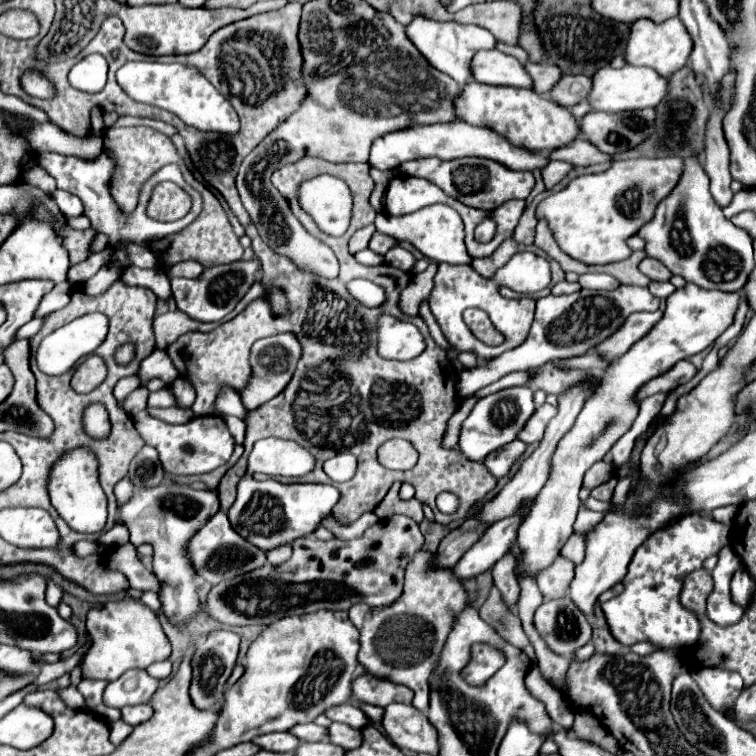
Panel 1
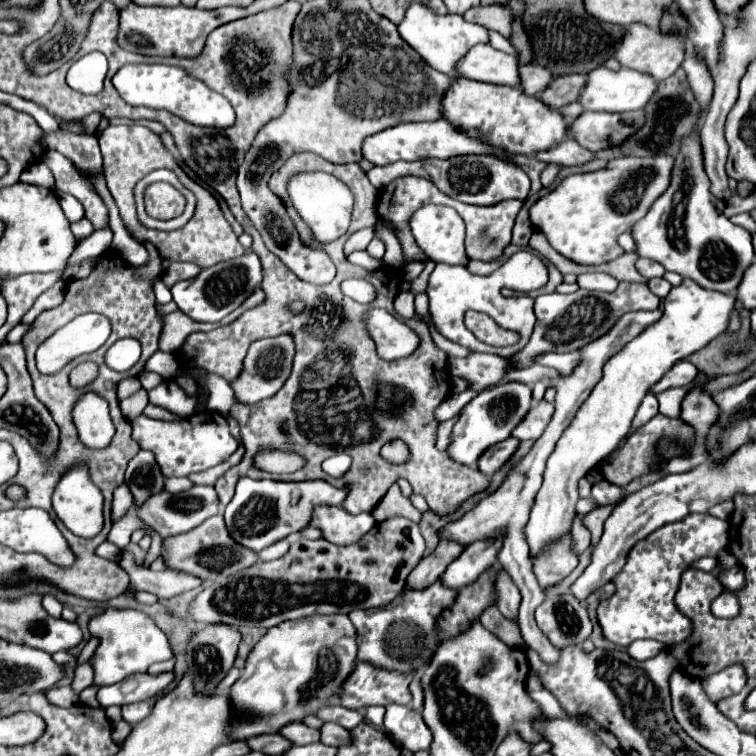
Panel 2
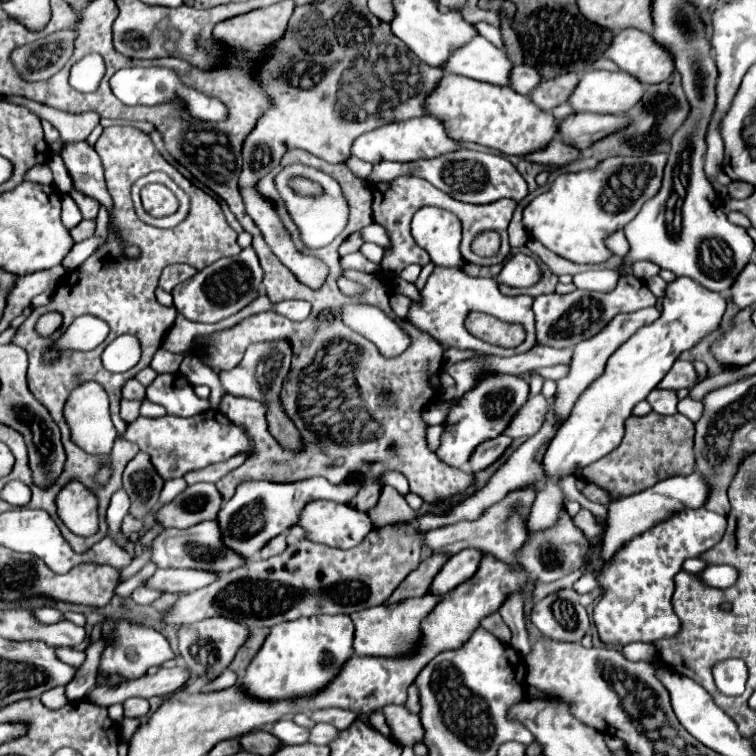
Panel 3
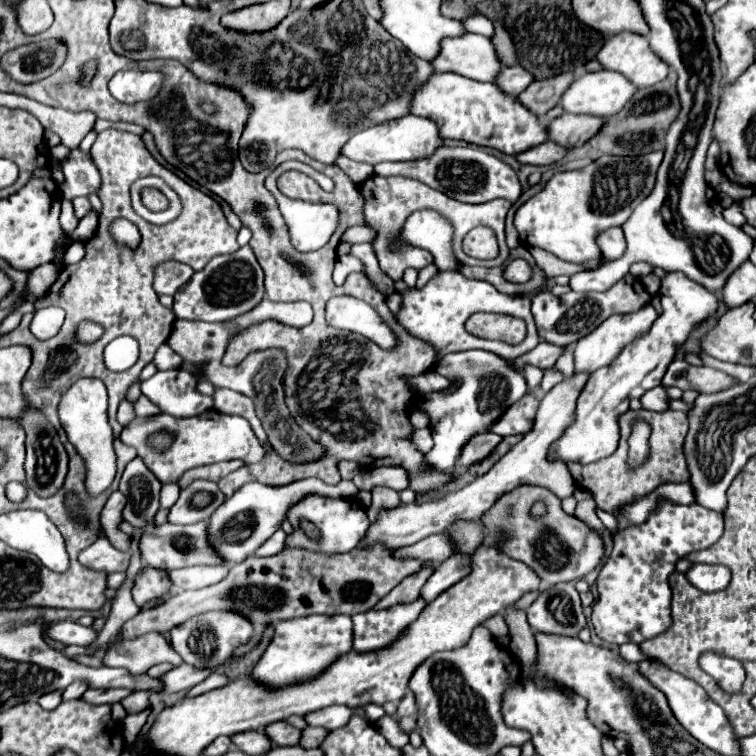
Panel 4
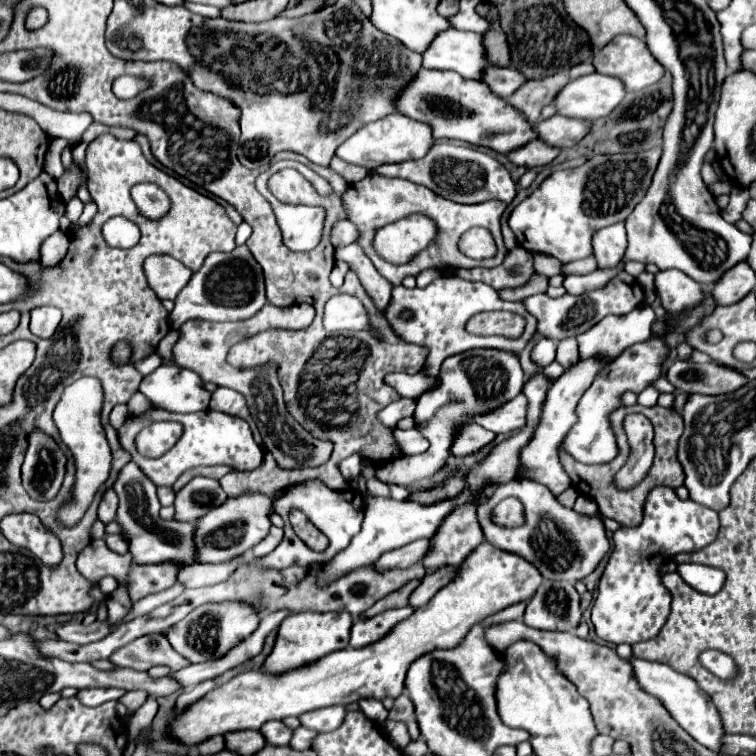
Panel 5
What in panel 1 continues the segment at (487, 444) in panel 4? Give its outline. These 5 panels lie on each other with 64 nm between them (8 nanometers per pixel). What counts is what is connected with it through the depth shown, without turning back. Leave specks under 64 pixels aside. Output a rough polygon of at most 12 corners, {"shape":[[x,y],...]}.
{"shape":[[512,440],[484,458],[492,476],[506,476],[524,452],[524,442]]}

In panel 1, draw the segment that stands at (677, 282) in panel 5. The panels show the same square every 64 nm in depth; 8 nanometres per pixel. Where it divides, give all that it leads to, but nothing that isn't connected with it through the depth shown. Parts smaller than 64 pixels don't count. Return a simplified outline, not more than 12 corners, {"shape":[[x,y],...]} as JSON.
{"shape":[[692,282],[608,364],[558,442],[518,528],[522,568],[550,566],[578,490],[638,416],[638,390],[708,348],[738,294]]}

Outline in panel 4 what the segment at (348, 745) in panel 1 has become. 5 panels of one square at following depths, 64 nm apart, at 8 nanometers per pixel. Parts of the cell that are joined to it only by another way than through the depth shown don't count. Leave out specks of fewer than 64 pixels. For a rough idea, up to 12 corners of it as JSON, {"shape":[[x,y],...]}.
{"shape":[[306,726],[300,736],[302,748],[316,748],[328,734],[324,728]]}

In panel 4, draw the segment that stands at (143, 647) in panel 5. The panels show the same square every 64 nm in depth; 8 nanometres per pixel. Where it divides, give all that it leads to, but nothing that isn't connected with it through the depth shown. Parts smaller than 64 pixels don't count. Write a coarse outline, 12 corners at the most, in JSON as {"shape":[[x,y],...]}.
{"shape":[[156,632],[118,640],[104,666],[144,674],[184,660]]}

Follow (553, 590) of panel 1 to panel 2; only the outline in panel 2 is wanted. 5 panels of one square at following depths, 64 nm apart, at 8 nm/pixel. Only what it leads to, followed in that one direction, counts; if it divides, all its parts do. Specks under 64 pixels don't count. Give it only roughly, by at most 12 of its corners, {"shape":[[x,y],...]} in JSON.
{"shape":[[572,534],[532,558],[542,588],[556,584],[578,566]]}

